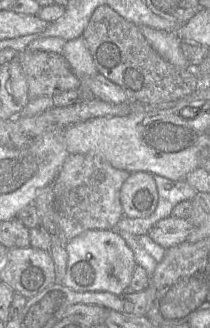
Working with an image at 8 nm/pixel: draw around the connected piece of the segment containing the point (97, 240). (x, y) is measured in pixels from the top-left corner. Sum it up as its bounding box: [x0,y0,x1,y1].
[61,230,135,292]

